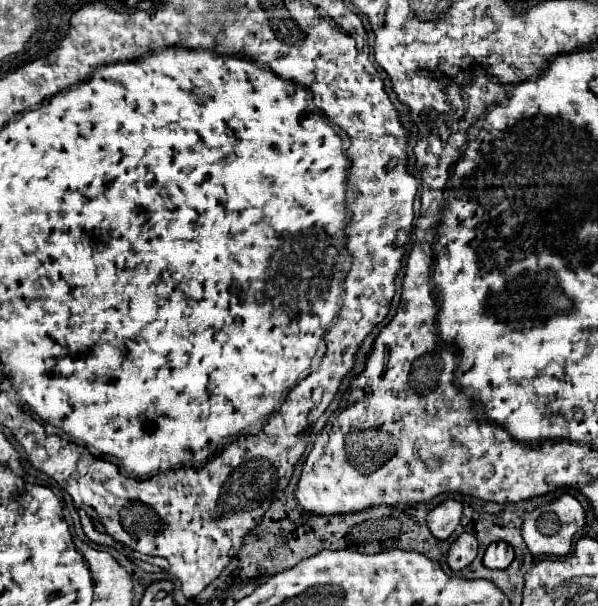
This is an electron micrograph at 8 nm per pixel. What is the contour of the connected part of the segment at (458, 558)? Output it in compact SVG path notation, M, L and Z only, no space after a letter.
M461 533L449 549L447 555L447 563L451 567L451 571L461 571L463 567L467 567L477 555L477 539L471 533Z

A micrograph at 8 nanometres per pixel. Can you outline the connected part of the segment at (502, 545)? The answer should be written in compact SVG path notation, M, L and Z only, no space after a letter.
M497 541L497 543L491 543L483 555L483 565L489 567L489 569L507 569L513 561L515 553L513 553L513 547L505 541Z

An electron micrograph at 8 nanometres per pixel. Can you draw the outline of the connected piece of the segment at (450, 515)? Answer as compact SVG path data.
M445 499L435 509L431 509L427 515L427 525L431 533L437 539L447 539L461 521L461 509L463 505L457 499Z

